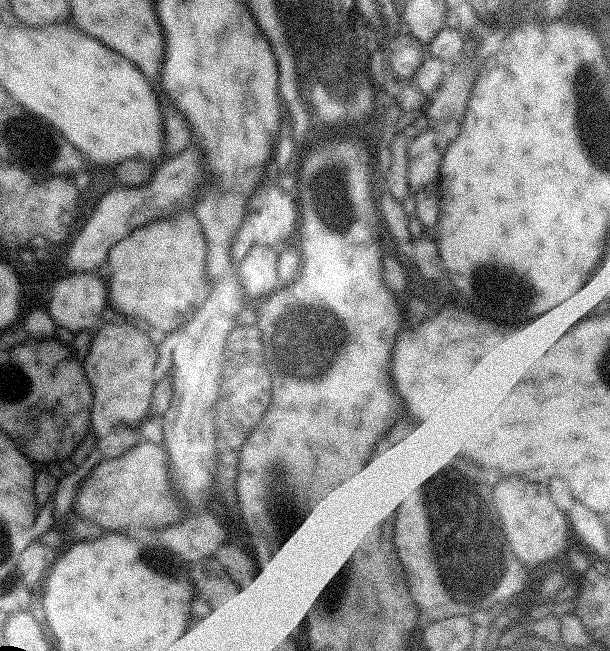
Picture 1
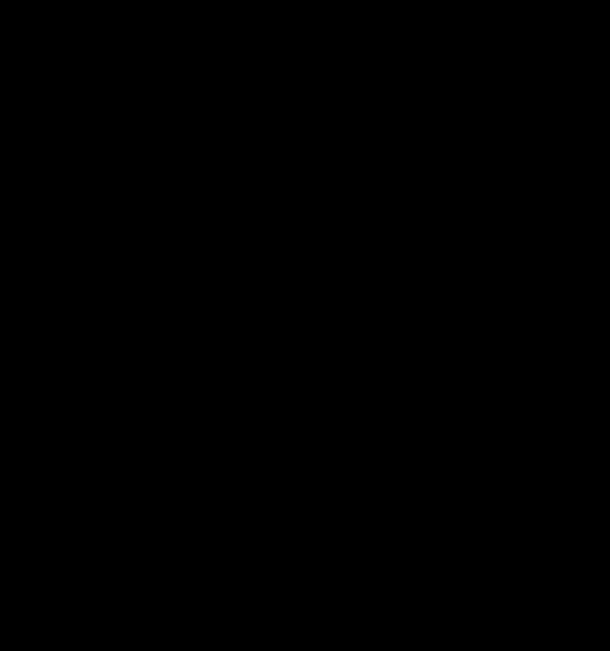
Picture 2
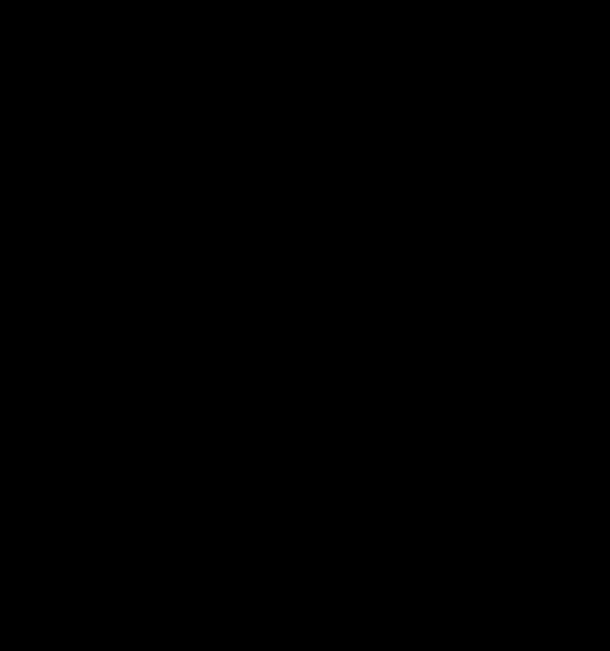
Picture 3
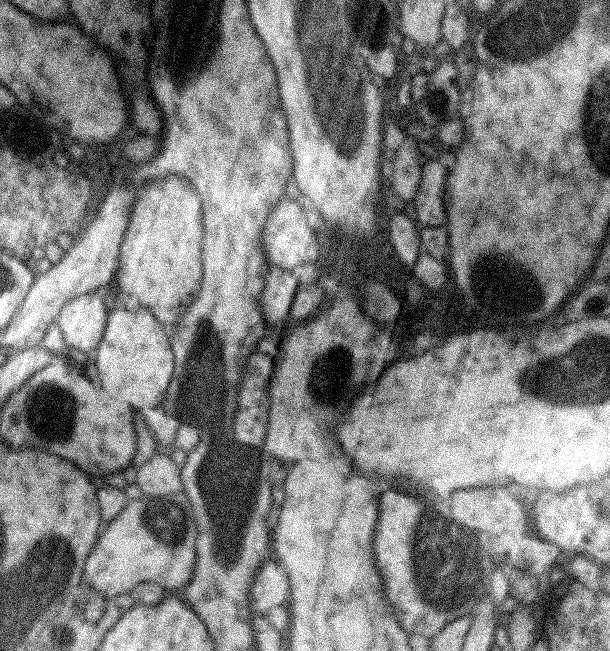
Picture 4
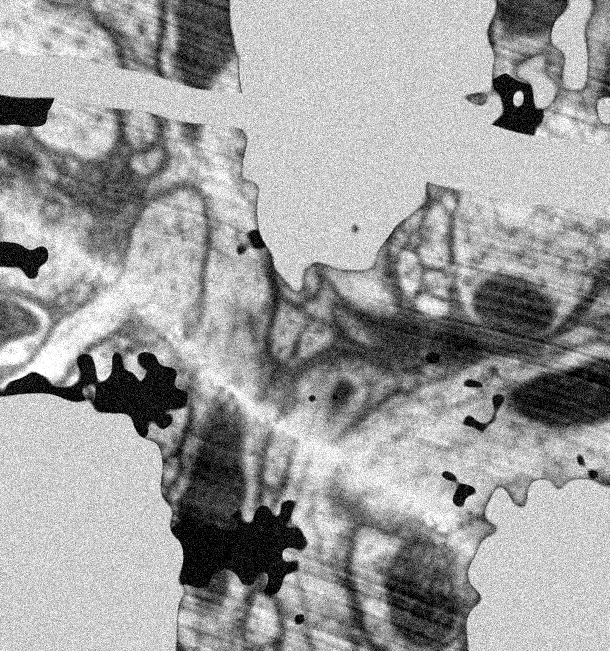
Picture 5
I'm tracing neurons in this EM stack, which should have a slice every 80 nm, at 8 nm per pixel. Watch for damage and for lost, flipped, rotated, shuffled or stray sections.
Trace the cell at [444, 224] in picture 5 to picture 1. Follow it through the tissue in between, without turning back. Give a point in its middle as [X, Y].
[427, 148]

